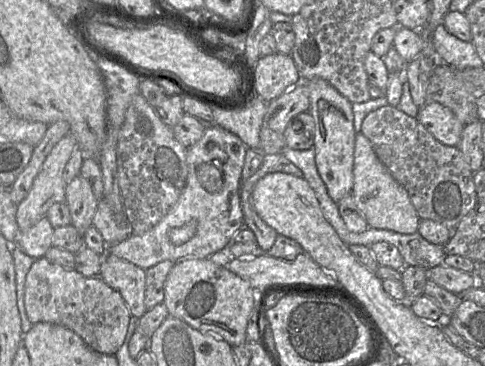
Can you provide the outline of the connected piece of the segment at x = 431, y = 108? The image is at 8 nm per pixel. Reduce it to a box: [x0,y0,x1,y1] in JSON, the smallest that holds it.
[416,102,465,144]

